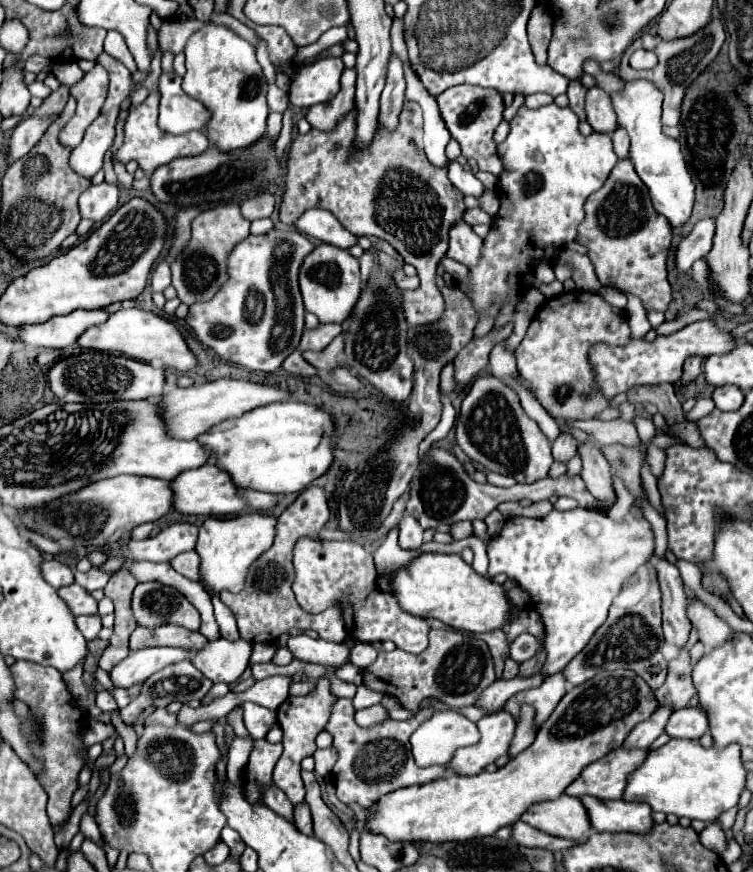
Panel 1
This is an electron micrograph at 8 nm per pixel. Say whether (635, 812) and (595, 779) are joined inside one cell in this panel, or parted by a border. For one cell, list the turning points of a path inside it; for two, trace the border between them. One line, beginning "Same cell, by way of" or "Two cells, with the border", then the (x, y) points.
Two cells, with the border (579, 798), (582, 796), (593, 796), (597, 797), (597, 799), (602, 799), (603, 801), (614, 801), (623, 798)

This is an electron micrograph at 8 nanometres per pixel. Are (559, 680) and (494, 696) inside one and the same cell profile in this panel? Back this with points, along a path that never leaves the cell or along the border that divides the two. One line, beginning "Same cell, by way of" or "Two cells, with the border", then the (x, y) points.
Two cells, with the border (502, 710), (505, 703), (517, 693), (525, 692), (527, 689), (539, 687), (539, 685), (543, 683), (545, 675)

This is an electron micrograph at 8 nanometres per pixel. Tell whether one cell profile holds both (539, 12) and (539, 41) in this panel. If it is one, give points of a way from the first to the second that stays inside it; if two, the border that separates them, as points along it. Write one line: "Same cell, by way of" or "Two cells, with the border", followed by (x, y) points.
Same cell, by way of (538, 27)

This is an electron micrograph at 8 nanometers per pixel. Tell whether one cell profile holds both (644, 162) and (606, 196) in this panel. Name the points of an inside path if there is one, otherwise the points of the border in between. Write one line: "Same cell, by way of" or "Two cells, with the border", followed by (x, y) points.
Two cells, with the border (628, 158), (633, 162), (635, 171), (641, 178), (641, 181), (647, 186), (653, 207), (657, 210), (657, 213), (667, 217), (673, 228)

